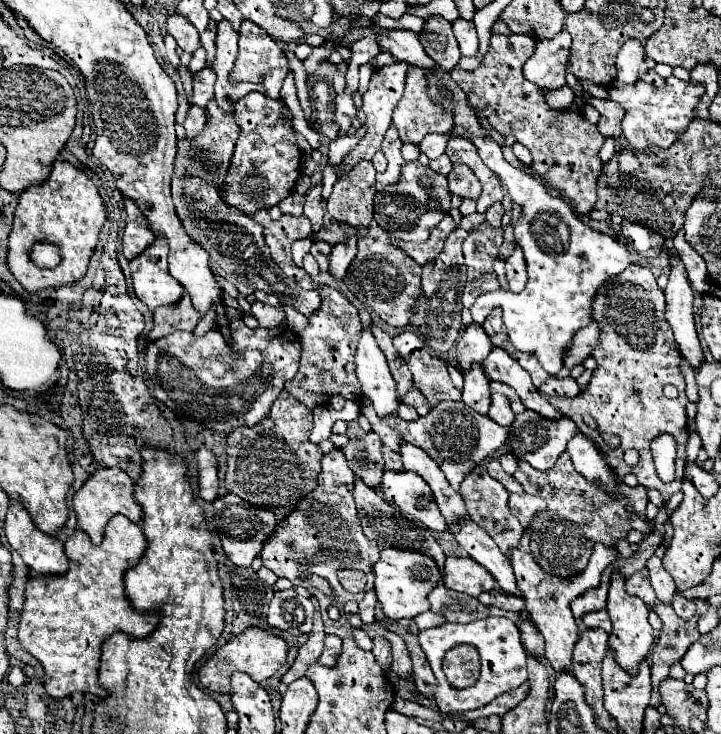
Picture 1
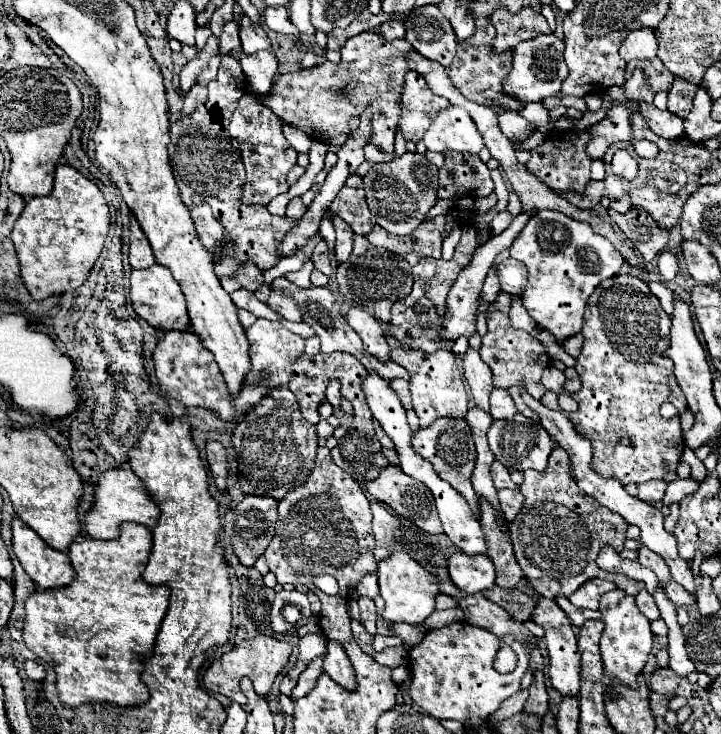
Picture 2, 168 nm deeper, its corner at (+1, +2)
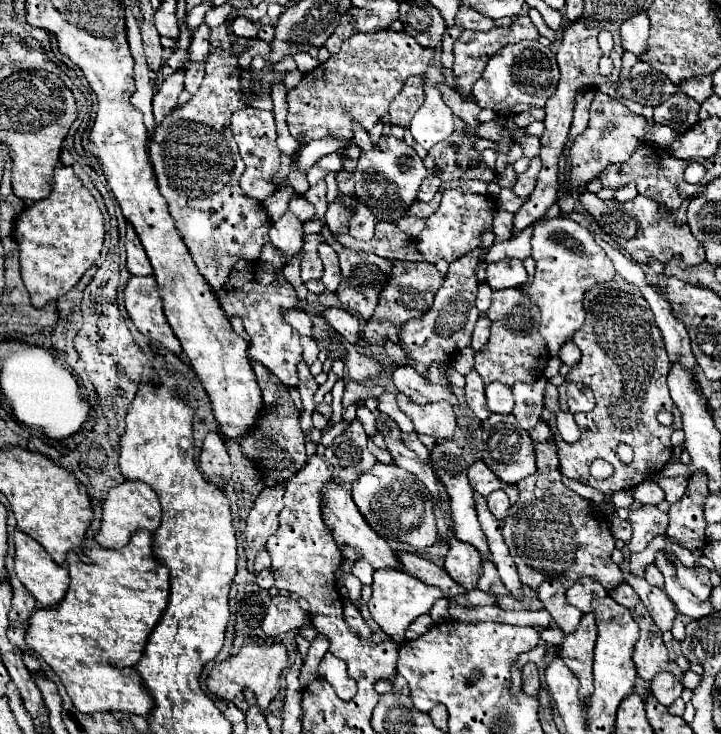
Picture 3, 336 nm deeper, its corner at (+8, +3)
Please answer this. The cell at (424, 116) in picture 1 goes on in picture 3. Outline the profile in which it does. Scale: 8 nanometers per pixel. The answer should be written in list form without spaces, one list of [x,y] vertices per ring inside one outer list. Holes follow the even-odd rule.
[[[411,76],[405,80],[403,90],[393,98],[393,102],[389,104],[389,116],[391,116],[391,124],[403,126],[407,128],[413,114],[421,108],[425,100],[423,94],[423,78],[421,76]]]

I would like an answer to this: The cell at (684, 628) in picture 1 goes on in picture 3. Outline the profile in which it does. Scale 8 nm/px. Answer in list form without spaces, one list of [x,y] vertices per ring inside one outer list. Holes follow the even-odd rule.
[[[621,582],[621,586],[609,590],[609,596],[611,596],[615,602],[619,602],[619,604],[623,604],[623,606],[627,606],[627,608],[633,608],[633,606],[639,602],[637,594],[633,592],[633,588],[631,588],[627,582]]]

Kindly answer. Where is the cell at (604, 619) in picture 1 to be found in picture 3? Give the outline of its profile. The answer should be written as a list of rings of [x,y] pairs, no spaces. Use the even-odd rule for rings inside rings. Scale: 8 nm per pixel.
[[[545,580],[539,586],[537,594],[539,594],[539,600],[543,602],[545,610],[553,616],[555,624],[565,634],[577,630],[579,620],[581,620],[583,614],[565,600],[565,586],[561,582],[557,582],[557,580]]]

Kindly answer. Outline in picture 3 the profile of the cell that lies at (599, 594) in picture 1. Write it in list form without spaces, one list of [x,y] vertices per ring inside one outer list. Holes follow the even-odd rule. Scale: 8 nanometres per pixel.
[[[579,578],[569,590],[567,590],[567,600],[569,604],[573,604],[575,608],[579,608],[583,614],[591,612],[591,600],[599,598],[599,596],[607,596],[607,590],[593,578]]]

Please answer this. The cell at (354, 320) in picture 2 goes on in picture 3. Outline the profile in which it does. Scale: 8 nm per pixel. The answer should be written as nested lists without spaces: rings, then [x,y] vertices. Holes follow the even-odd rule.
[[[325,308],[323,314],[325,322],[337,330],[345,340],[349,340],[351,344],[355,344],[359,338],[361,338],[361,324],[359,324],[359,318],[349,314],[347,310],[341,310],[341,308]]]

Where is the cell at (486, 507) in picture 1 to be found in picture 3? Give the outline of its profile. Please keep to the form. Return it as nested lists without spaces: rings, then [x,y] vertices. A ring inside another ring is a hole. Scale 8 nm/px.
[[[489,560],[483,562],[483,576],[479,578],[477,588],[483,590],[483,592],[489,592],[489,594],[497,594],[497,596],[509,594],[509,590],[503,586],[503,582],[501,582],[501,578],[497,574],[497,568]]]

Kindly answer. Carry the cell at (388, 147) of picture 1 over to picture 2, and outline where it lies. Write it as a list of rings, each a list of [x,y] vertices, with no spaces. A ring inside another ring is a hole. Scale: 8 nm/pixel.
[[[366,31],[360,35],[350,37],[344,47],[342,47],[342,61],[338,65],[324,61],[312,69],[302,69],[296,73],[288,73],[288,75],[278,75],[278,79],[272,85],[272,99],[262,99],[262,95],[258,95],[258,99],[270,107],[282,121],[292,123],[294,127],[298,127],[300,131],[304,131],[306,135],[310,135],[310,139],[318,139],[322,143],[332,143],[336,147],[344,145],[348,139],[348,124],[354,116],[360,117],[367,106],[372,104],[374,107],[374,115],[372,115],[372,139],[370,143],[374,143],[376,147],[380,147],[384,153],[392,155],[394,153],[394,135],[396,135],[396,125],[400,119],[400,91],[402,91],[402,83],[404,83],[404,73],[410,69],[406,63],[406,53],[412,51],[412,45],[406,39],[396,39],[392,43],[388,43],[380,33],[376,31]]]

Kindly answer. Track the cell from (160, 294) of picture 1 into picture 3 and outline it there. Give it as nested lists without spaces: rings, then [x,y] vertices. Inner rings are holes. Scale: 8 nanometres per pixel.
[[[131,276],[125,288],[125,308],[137,330],[151,340],[161,342],[175,356],[183,356],[179,340],[175,338],[163,314],[163,300],[153,276]]]

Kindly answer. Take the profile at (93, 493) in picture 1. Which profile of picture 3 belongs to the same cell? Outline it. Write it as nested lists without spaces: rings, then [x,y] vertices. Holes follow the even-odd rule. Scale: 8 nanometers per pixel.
[[[127,480],[121,486],[109,490],[107,500],[103,502],[103,520],[101,520],[101,530],[95,536],[95,540],[103,546],[103,548],[121,548],[125,546],[131,536],[137,530],[149,530],[155,532],[161,524],[161,506],[159,506],[159,498],[157,494],[151,490],[151,486],[147,486],[145,482],[133,482]]]

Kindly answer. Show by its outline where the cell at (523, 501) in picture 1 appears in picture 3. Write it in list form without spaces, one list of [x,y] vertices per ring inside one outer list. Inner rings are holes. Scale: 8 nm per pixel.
[[[495,490],[493,494],[487,496],[487,506],[489,506],[489,510],[493,512],[495,518],[505,520],[507,508],[509,508],[509,498],[507,498],[507,494],[503,490]]]

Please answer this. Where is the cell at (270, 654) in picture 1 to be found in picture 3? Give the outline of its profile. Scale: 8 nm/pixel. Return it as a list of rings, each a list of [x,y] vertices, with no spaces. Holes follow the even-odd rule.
[[[247,644],[241,648],[241,652],[237,656],[231,656],[229,660],[215,664],[209,678],[207,678],[207,688],[209,692],[213,692],[215,696],[237,704],[243,712],[247,710],[247,702],[245,696],[241,696],[241,692],[245,688],[251,688],[257,694],[259,700],[259,710],[265,712],[269,708],[269,704],[277,698],[279,694],[279,676],[283,672],[283,668],[287,668],[287,648],[283,644]]]

